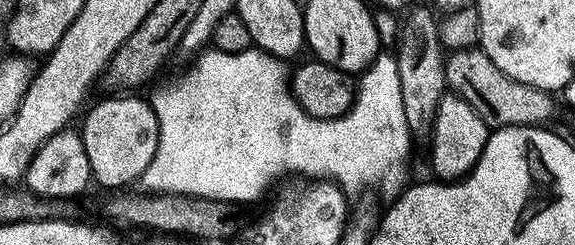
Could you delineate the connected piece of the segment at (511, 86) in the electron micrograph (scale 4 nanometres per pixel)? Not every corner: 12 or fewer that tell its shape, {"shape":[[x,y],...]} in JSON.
{"shape":[[479,47],[447,54],[444,83],[490,127],[549,124],[546,89]]}

